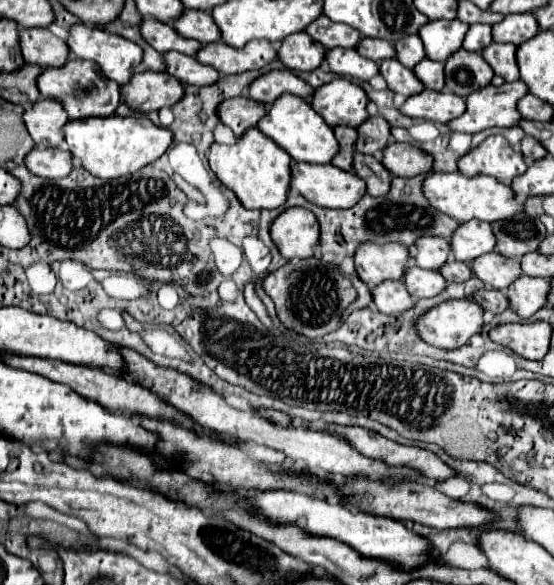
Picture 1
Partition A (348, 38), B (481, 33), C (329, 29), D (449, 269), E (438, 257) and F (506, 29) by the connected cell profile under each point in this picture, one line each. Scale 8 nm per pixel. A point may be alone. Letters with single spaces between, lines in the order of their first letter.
A C
B
D
E
F

